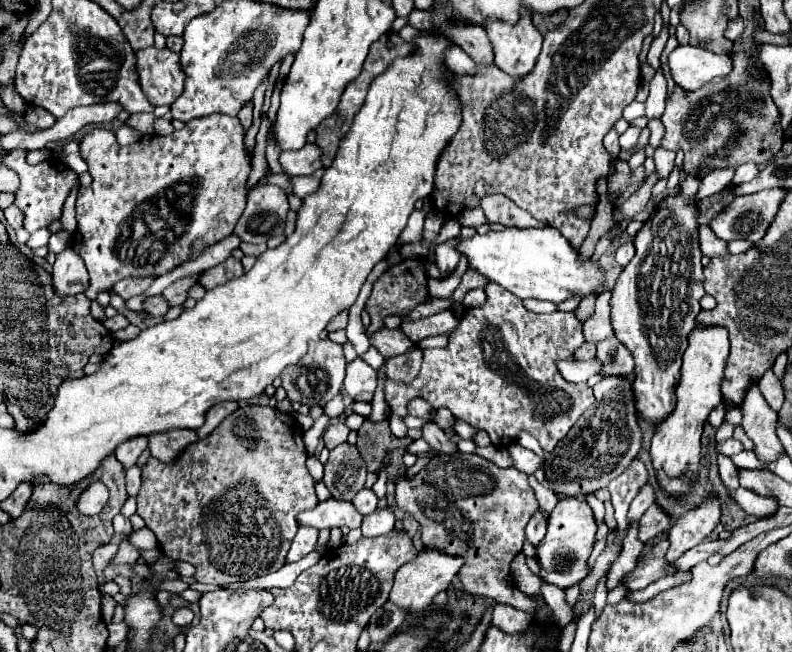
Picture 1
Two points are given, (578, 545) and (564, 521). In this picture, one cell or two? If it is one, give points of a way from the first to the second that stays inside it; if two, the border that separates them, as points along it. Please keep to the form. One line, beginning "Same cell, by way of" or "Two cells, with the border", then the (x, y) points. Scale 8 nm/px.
Same cell, by way of (579, 535)

